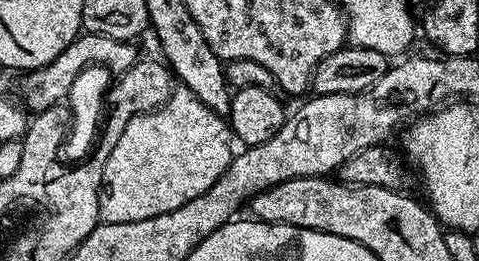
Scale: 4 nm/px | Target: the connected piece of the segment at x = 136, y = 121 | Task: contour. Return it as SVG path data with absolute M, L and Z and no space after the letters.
M175 87L155 112L140 114L124 126L124 134L120 134L120 142L116 142L104 166L102 189L98 191L99 221L104 224L140 222L144 218L156 218L156 214L168 214L168 210L176 210L184 206L184 202L200 198L200 194L204 194L204 190L208 190L208 186L212 186L229 166L232 155L230 140L232 133L227 117L204 106L192 90Z

